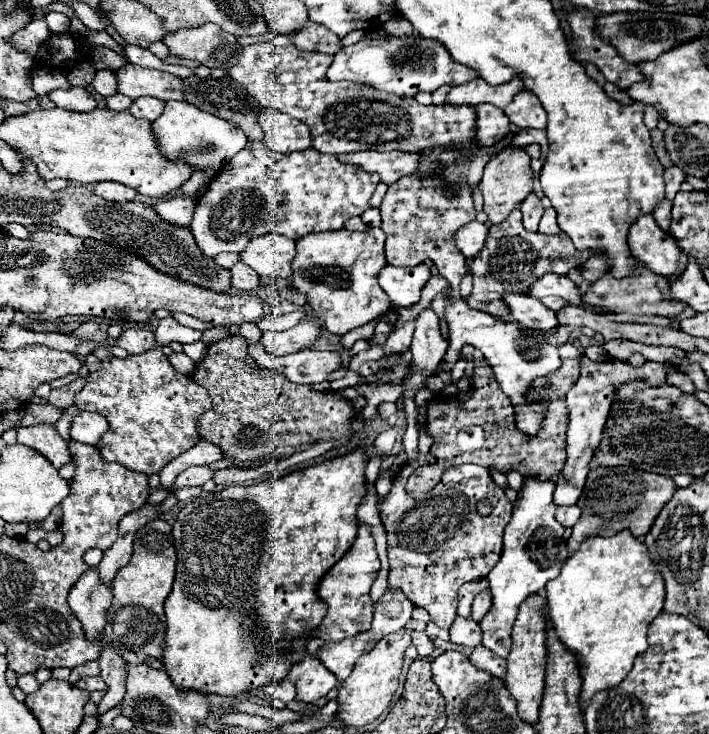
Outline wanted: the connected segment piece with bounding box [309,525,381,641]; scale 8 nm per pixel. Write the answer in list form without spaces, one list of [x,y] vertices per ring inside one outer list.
[[[361,525],[353,547],[347,551],[347,555],[341,561],[333,565],[333,569],[321,579],[317,587],[319,599],[327,603],[327,615],[323,617],[319,627],[309,631],[309,637],[319,637],[325,641],[339,641],[339,639],[355,637],[357,633],[369,631],[371,619],[373,619],[373,603],[369,597],[369,589],[373,581],[377,579],[379,569],[381,569],[381,563],[375,551],[371,529],[367,525]]]

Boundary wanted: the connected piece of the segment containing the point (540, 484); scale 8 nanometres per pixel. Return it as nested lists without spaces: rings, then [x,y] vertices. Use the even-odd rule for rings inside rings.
[[[525,477],[523,489],[515,501],[513,517],[505,527],[505,549],[501,553],[501,561],[489,573],[489,589],[493,593],[493,607],[481,619],[483,645],[497,653],[499,657],[507,657],[511,649],[511,627],[517,617],[519,605],[525,597],[541,591],[549,579],[555,579],[561,571],[561,565],[567,561],[567,545],[563,537],[563,525],[555,521],[553,503],[553,481],[539,481],[537,477]]]

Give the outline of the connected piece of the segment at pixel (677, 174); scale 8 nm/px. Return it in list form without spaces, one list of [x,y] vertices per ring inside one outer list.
[[[669,167],[665,171],[665,185],[667,185],[667,199],[675,199],[677,191],[681,189],[681,183],[687,181],[687,175],[683,175],[681,171],[677,171],[675,167]]]

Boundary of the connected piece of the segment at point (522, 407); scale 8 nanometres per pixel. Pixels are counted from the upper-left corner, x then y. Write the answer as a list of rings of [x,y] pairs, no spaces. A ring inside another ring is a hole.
[[[447,299],[447,307],[445,307],[445,319],[449,325],[449,347],[444,356],[446,370],[451,370],[459,359],[459,353],[466,344],[473,345],[475,349],[479,349],[485,359],[489,361],[495,379],[499,381],[501,389],[505,391],[505,395],[511,399],[513,407],[515,407],[515,417],[517,417],[517,429],[521,433],[527,435],[537,435],[541,429],[541,423],[545,419],[545,405],[539,403],[539,399],[529,399],[527,393],[531,389],[533,379],[537,377],[545,377],[553,371],[557,371],[561,367],[561,357],[557,347],[549,345],[545,341],[545,337],[541,337],[539,333],[533,333],[527,329],[527,335],[523,331],[521,325],[517,323],[509,323],[509,321],[497,321],[495,317],[489,317],[487,313],[469,309],[465,299],[451,303]],[[543,347],[549,347],[549,351],[545,353]]]

